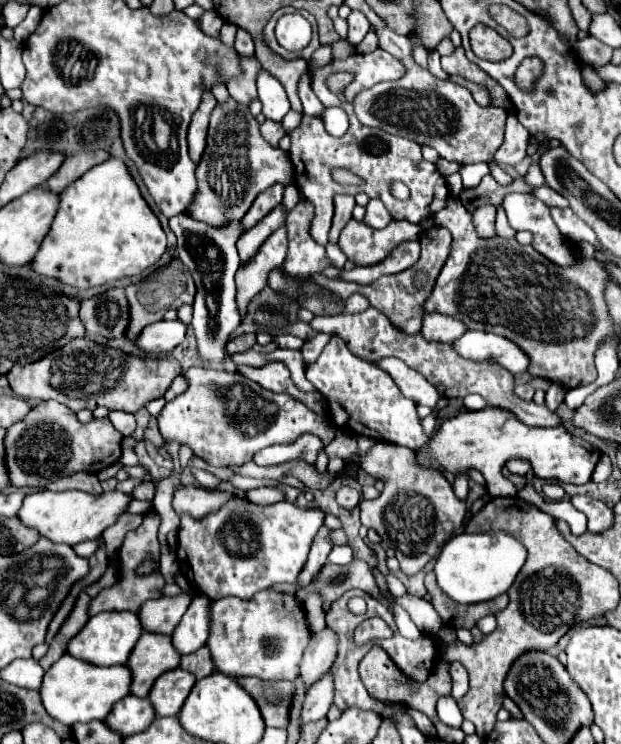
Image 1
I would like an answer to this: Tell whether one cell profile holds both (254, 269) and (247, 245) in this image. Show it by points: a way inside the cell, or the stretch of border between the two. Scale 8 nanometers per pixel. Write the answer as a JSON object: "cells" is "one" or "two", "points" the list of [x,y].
{"cells":"two","points":[[241,264],[249,261],[276,229],[285,226]]}

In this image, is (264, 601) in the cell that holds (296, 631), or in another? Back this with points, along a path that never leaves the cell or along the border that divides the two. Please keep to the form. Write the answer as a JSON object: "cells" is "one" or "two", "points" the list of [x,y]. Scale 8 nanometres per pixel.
{"cells":"one","points":[[272,626]]}

